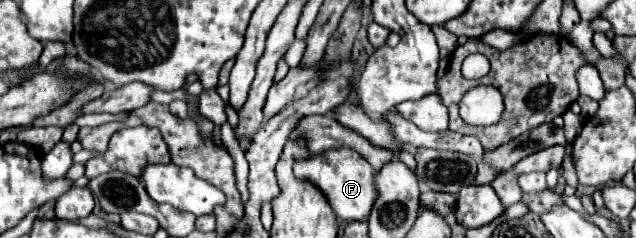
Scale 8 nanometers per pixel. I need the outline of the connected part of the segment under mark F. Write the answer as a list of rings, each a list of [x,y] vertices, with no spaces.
[[[332,148],[322,154],[312,154],[310,158],[296,160],[294,164],[294,176],[298,180],[308,180],[324,192],[328,204],[332,206],[338,220],[364,220],[372,204],[376,200],[376,188],[374,188],[374,170],[372,166],[352,148]]]

